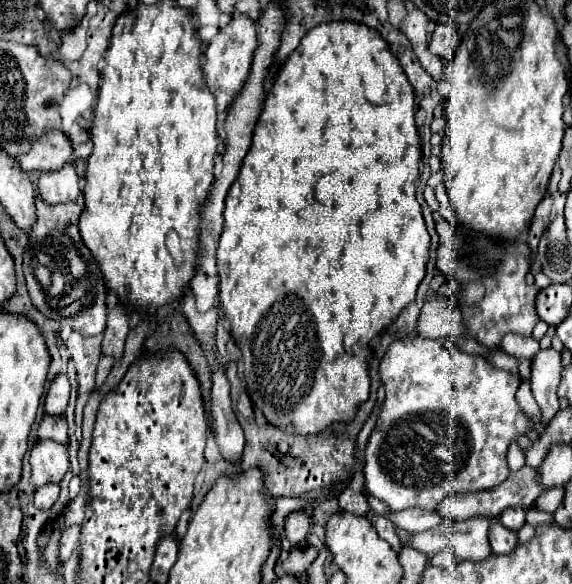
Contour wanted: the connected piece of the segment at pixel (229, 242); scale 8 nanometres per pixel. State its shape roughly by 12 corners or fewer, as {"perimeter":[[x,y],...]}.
{"perimeter":[[312,28],[228,190],[254,410],[348,424],[416,298],[416,100]]}

